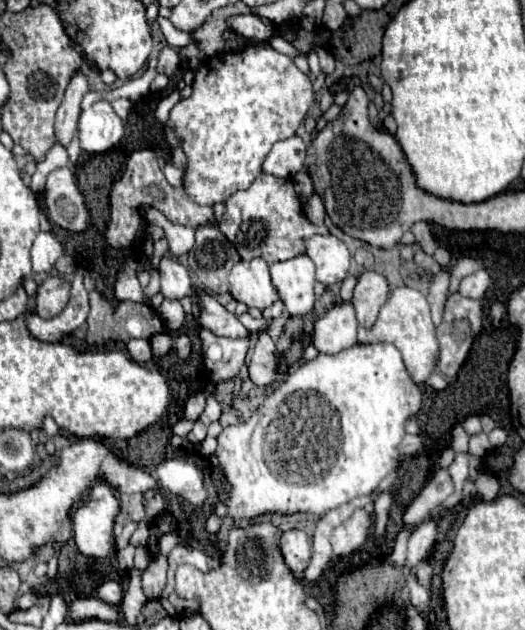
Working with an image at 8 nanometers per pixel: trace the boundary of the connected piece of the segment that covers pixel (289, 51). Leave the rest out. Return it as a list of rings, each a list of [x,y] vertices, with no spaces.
[[[273,35],[273,37],[269,37],[269,45],[275,47],[279,53],[285,53],[285,55],[291,55],[291,57],[307,57],[305,51],[295,49],[295,47],[293,47],[291,43],[287,43],[281,35]]]

